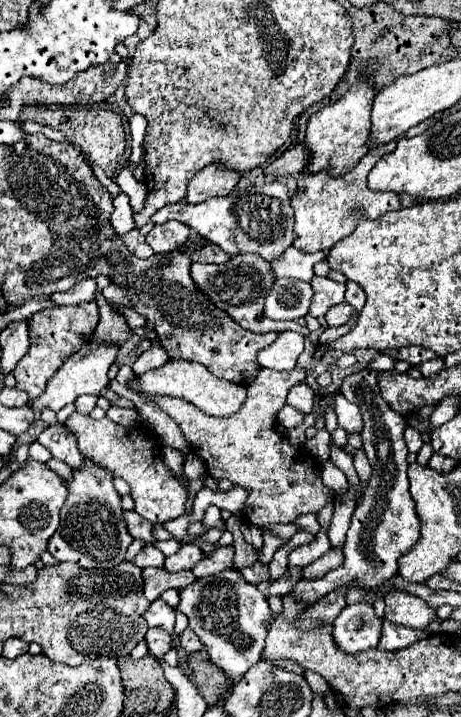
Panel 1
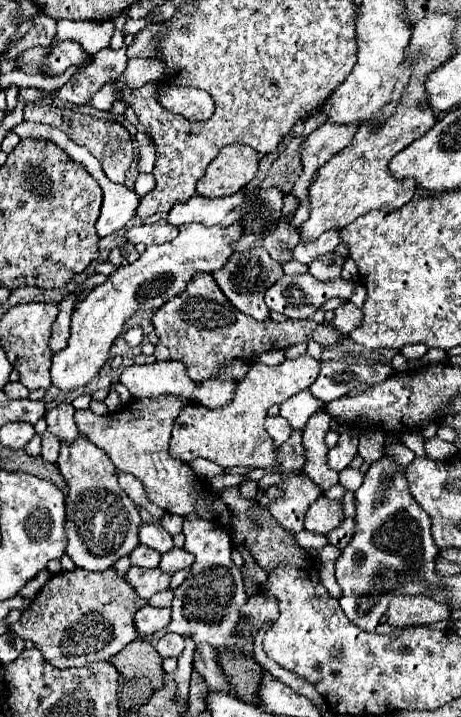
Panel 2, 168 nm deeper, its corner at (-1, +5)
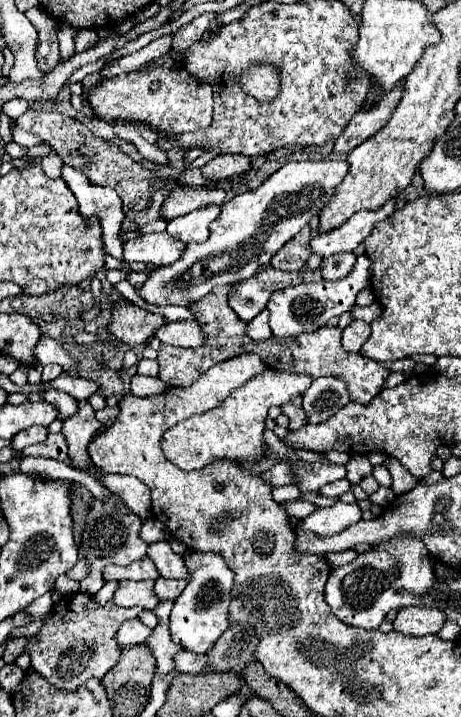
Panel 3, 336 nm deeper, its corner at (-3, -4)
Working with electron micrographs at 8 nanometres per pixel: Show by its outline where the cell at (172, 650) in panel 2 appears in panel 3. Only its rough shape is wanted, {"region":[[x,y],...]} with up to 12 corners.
{"region":[[191,651],[175,655],[179,673],[199,675],[207,667],[207,655]]}

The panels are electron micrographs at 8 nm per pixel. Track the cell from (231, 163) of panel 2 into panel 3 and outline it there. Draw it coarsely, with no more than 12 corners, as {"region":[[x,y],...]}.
{"region":[[223,153],[201,167],[211,181],[231,179],[249,169],[245,155]]}

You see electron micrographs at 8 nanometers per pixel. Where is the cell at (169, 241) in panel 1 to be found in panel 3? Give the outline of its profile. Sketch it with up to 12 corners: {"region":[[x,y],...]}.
{"region":[[151,233],[123,245],[125,261],[163,267],[185,245],[169,233]]}

